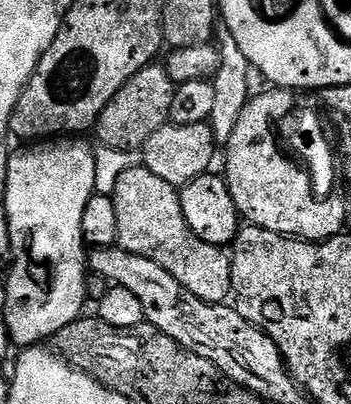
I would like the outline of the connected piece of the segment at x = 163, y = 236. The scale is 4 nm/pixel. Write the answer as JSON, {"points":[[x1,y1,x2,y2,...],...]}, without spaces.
{"points":[[134,166,117,180,113,197,117,208,119,247,145,256,145,260,153,260,153,264,161,264,177,284,189,288,189,292,201,300,223,304,231,298,230,253,193,236,193,228,189,228,185,214,181,212,176,187,165,184,161,176,153,176,146,166]]}

